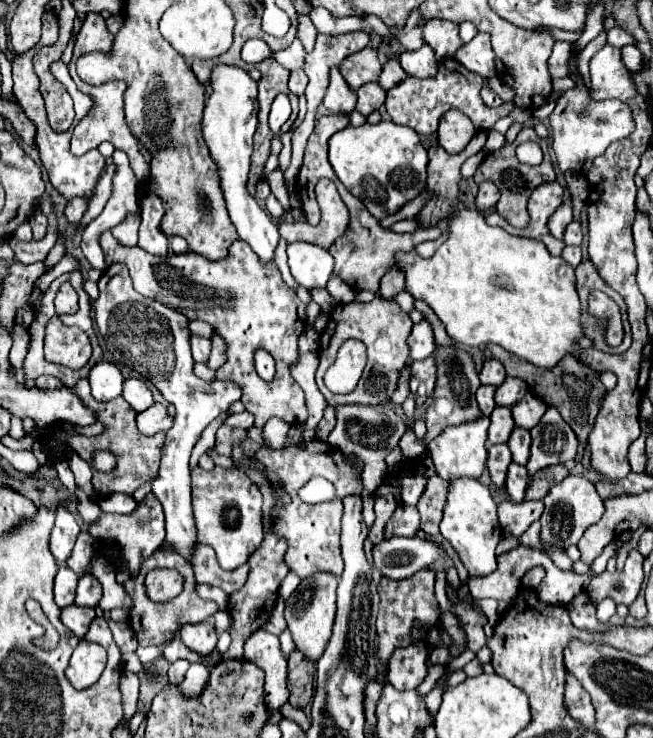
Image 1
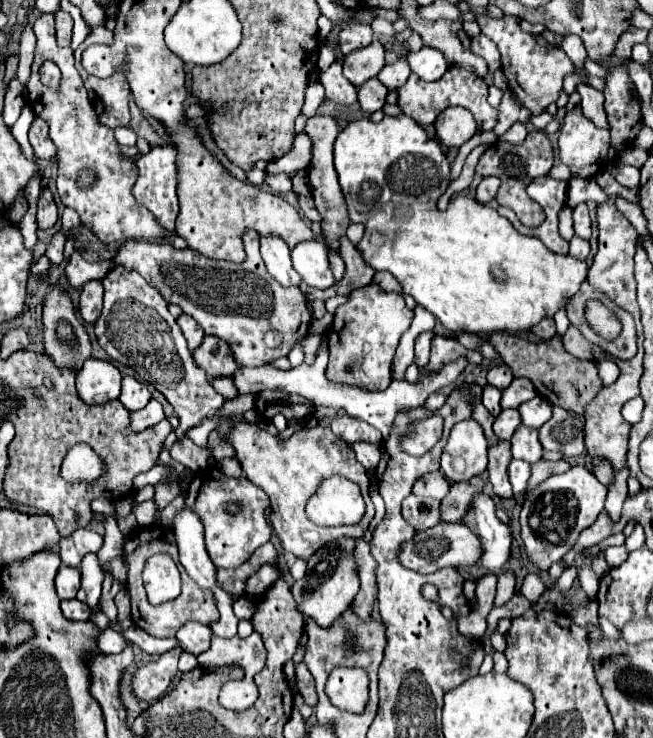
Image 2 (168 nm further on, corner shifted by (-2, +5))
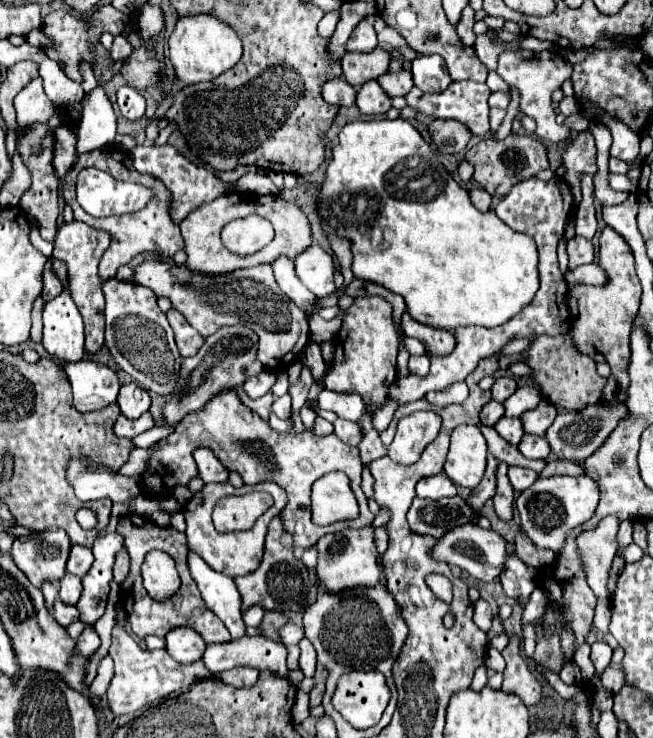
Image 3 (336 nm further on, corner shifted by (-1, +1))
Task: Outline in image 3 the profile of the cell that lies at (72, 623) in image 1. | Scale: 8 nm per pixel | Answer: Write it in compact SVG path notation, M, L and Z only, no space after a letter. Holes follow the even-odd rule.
M59 598L55 600L53 604L53 618L61 624L61 626L69 626L73 622L79 620L79 610L75 606L69 606L69 604L63 604Z

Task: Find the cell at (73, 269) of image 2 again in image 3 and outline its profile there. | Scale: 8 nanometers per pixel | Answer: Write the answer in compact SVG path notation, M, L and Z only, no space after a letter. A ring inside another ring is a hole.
M63 288L63 292L49 300L43 308L43 346L45 350L65 362L77 362L83 358L83 320L81 314L77 310L77 306L71 300L71 292L69 288Z

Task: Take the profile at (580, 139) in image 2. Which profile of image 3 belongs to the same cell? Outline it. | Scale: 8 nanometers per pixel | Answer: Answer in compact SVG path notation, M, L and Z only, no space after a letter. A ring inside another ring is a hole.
M589 130L579 132L577 138L567 142L563 150L563 168L565 168L563 180L567 182L575 204L581 202L581 178L595 176L597 172L595 158L597 158L595 138Z

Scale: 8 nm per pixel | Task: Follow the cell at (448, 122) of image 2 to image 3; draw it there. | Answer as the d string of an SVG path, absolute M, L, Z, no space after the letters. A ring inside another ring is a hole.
M455 118L433 120L429 124L429 132L433 144L443 154L459 154L471 140L471 130L465 124L457 122Z

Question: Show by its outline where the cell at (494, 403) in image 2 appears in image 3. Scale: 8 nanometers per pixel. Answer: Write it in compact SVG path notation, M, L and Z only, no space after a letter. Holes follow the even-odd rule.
M489 400L481 410L481 424L493 426L501 416L503 416L503 404Z

